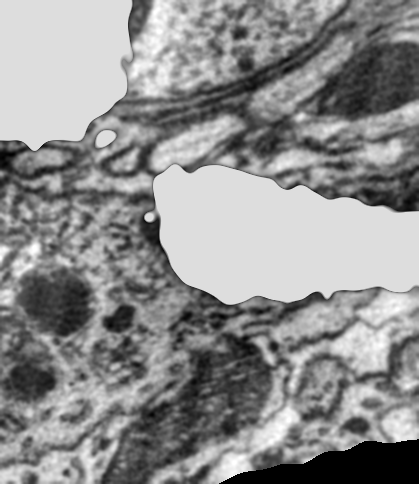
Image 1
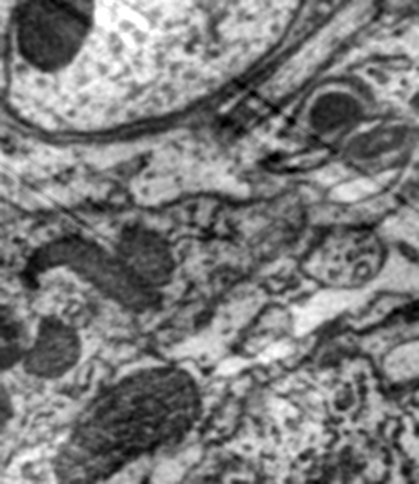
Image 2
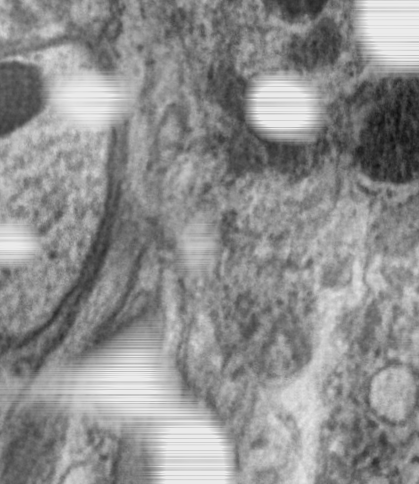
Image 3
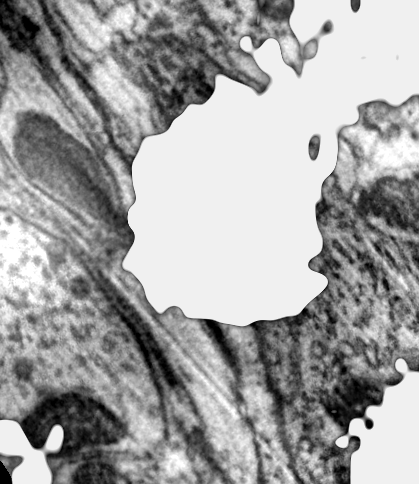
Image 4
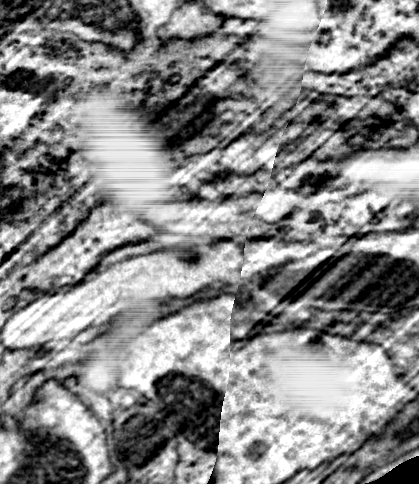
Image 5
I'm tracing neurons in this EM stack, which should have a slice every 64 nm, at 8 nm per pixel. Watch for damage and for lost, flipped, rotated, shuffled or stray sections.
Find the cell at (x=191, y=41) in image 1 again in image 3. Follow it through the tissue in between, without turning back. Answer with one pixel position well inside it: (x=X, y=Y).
(x=22, y=157)

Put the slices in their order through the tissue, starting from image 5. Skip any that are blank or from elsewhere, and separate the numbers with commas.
5, 4, 1, 3, 2

